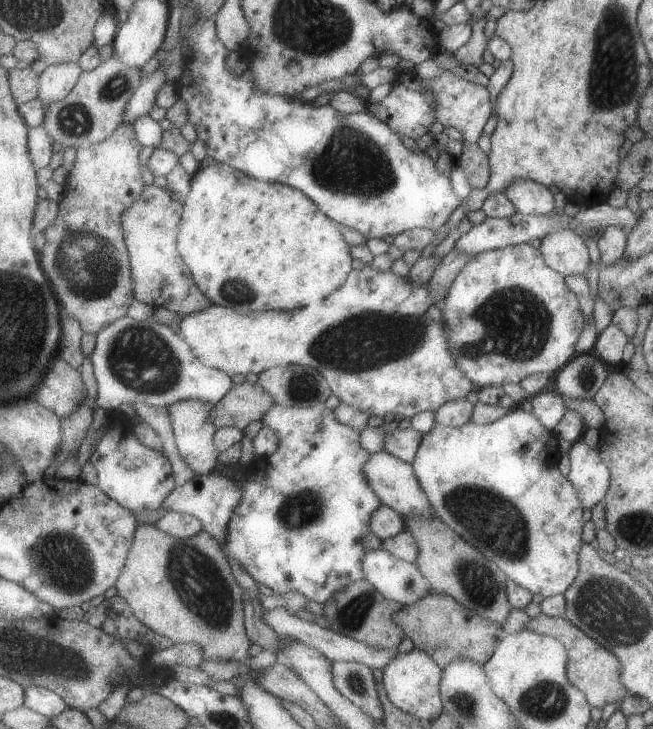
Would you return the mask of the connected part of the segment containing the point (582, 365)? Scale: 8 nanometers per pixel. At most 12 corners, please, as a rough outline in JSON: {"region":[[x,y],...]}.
{"region":[[574,355],[555,372],[561,397],[591,400],[610,370]]}

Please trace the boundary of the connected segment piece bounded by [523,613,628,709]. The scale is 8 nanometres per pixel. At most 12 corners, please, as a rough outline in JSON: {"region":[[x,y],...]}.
{"region":[[539,613],[523,629],[567,651],[567,680],[590,707],[628,694],[615,655],[564,617]]}

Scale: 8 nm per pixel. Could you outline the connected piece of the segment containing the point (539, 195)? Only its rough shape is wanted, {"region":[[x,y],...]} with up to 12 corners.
{"region":[[515,180],[503,194],[517,213],[556,212],[553,195],[533,180]]}

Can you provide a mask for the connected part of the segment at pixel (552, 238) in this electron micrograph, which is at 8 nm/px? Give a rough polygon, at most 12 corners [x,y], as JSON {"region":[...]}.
{"region":[[567,228],[541,238],[544,263],[564,277],[587,276],[589,254]]}

